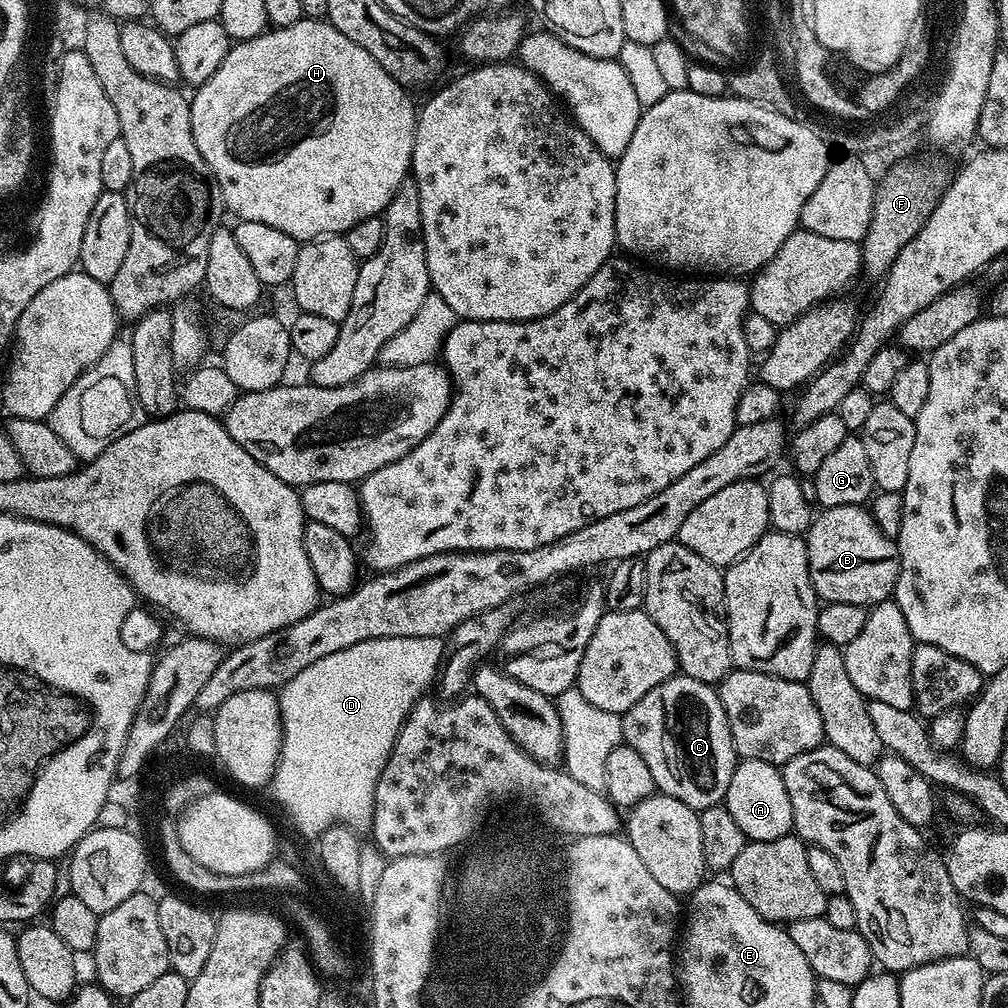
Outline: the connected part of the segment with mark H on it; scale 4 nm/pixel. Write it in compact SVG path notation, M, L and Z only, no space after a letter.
M305 18L294 22L294 26L272 28L253 40L233 43L222 66L218 66L211 78L205 84L199 85L195 92L196 97L191 97L190 100L194 142L207 162L208 169L212 171L212 178L216 181L219 195L226 208L228 203L229 210L237 212L240 220L266 222L266 226L274 226L274 230L290 234L290 238L297 242L347 234L358 222L381 215L400 191L412 167L417 105L412 105L412 100L408 97L411 95L404 85L399 84L386 70L382 70L382 66L378 66L378 62L369 52L362 50L358 42L350 42L350 38L346 38L346 34L342 34L333 24L328 23L327 19Z

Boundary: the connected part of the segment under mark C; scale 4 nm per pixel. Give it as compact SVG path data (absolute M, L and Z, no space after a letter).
M683 674L671 676L666 682L654 686L639 700L629 712L623 713L623 743L642 756L642 762L650 766L657 789L670 798L678 798L686 806L703 810L717 807L723 801L730 786L730 778L738 763L736 748L732 745L732 735L719 691L711 684L703 684Z

